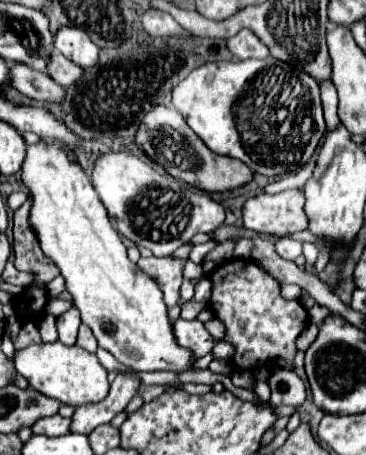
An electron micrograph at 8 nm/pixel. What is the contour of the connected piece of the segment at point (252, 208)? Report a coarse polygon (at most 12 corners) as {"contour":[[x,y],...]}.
{"contour":[[299,189],[259,193],[243,205],[243,225],[287,235],[307,229]]}

